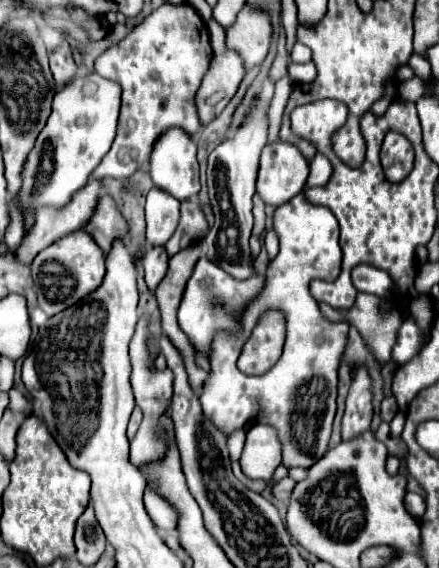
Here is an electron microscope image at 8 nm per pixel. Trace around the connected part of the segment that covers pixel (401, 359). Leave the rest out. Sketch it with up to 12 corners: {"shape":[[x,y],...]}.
{"shape":[[413,318],[399,328],[391,352],[399,366],[421,350],[421,330]]}

